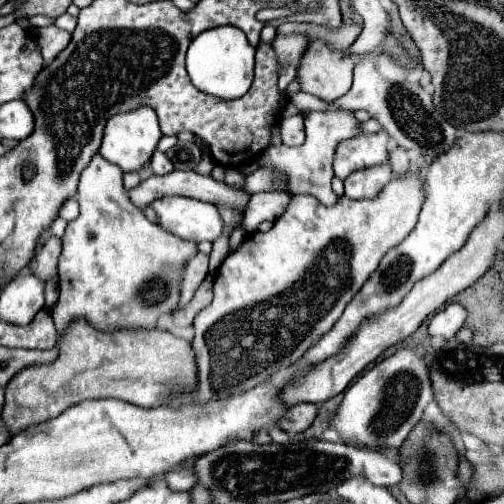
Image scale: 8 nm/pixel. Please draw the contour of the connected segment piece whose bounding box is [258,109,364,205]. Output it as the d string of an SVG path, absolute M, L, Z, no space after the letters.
M334 109L334 111L310 111L304 115L304 127L306 127L306 141L300 147L268 147L258 159L260 167L266 167L272 171L274 183L286 183L286 191L292 195L306 193L316 197L324 205L334 205L338 197L330 189L330 181L334 177L332 173L332 161L334 151L340 141L346 141L350 137L362 135L360 121L354 117L352 111L346 109Z

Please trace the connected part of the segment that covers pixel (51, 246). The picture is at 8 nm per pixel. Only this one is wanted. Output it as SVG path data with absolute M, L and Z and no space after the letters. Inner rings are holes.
M52 235L52 237L44 243L44 247L37 252L33 261L31 261L29 267L42 281L46 281L50 275L56 273L60 249L62 249L60 237L54 237L54 235Z

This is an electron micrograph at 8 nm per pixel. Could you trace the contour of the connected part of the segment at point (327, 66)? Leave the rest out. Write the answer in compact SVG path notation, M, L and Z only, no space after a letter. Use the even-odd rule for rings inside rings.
M314 39L298 63L296 79L302 91L332 103L348 93L352 69L354 59L348 49L334 51L322 39Z

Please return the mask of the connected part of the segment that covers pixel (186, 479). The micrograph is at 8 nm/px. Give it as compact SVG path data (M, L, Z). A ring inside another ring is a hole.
M184 467L166 473L164 481L170 485L170 489L178 489L178 491L190 491L196 485L194 473L190 473L190 469L184 469Z

